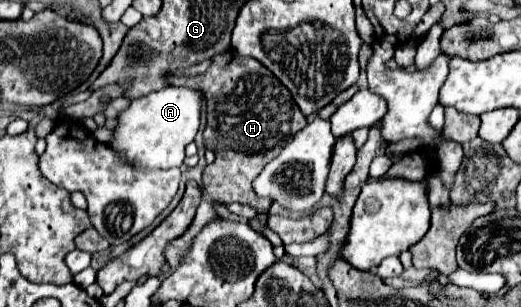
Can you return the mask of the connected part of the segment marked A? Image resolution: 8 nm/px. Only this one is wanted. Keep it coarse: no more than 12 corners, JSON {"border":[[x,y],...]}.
{"border":[[169,85],[119,115],[113,149],[181,167],[201,89]]}

